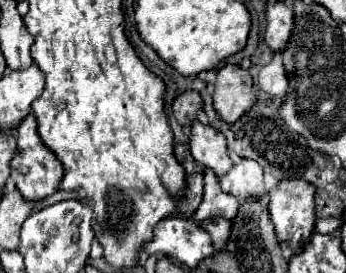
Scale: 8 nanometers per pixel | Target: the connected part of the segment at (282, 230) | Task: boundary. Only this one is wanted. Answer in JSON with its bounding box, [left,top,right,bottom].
[268,179,314,251]

